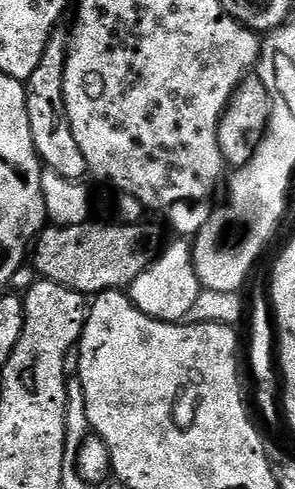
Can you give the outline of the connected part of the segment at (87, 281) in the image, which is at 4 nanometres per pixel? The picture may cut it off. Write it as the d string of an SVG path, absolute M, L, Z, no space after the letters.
M148 222L92 223L45 227L36 237L30 252L30 264L35 269L37 277L58 282L70 290L85 294L124 290L151 267L161 251L160 236Z

